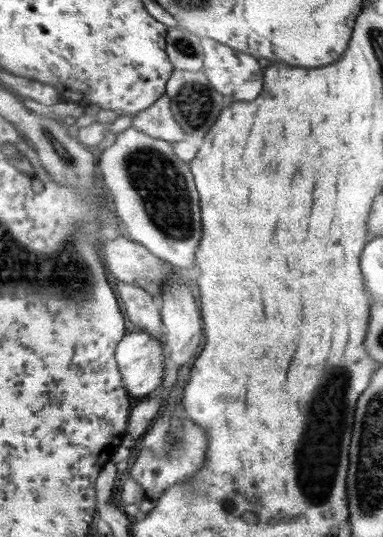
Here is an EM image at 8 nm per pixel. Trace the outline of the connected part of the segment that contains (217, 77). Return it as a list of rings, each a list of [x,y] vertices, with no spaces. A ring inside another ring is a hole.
[[[200,38],[203,53],[201,71],[208,78],[212,87],[224,97],[232,97],[238,101],[254,101],[262,91],[262,67],[248,53],[234,51],[231,47],[218,43],[210,38]]]

